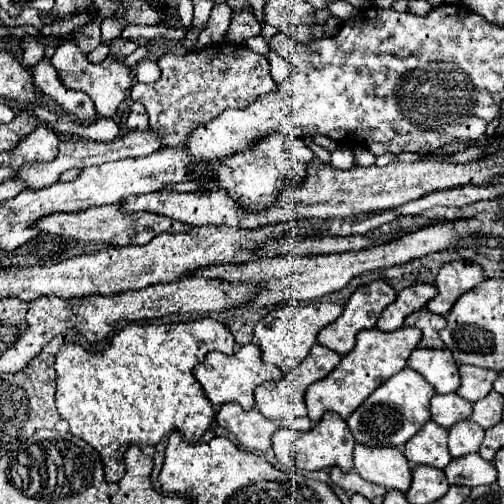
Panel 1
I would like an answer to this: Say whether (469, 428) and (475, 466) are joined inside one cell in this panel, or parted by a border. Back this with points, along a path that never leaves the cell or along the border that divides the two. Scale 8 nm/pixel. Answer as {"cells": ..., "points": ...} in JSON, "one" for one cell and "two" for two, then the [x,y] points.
{"cells":"two","points":[[453,459],[461,458],[462,456],[467,456],[468,454],[478,453]]}

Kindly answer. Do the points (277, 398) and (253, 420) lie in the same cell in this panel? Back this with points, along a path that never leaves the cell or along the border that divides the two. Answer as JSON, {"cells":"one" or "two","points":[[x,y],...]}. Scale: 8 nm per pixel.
{"cells":"two","points":[[255,407],[257,407],[257,409],[266,418],[271,418],[274,420],[294,419],[299,417],[306,417],[307,415]]}

